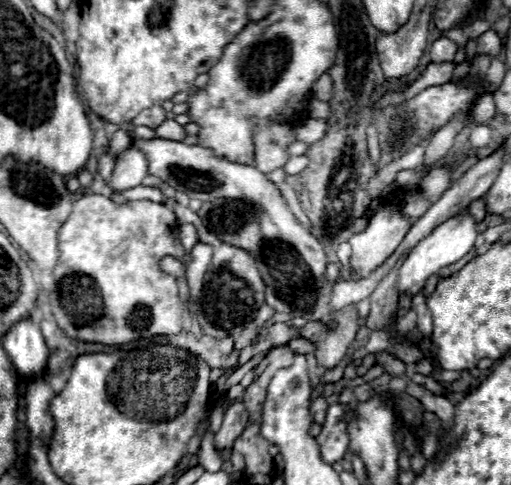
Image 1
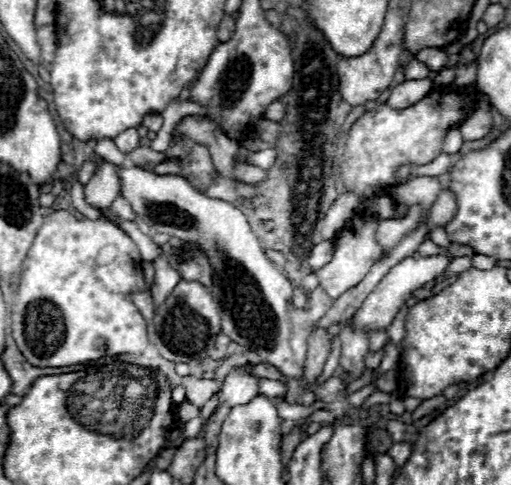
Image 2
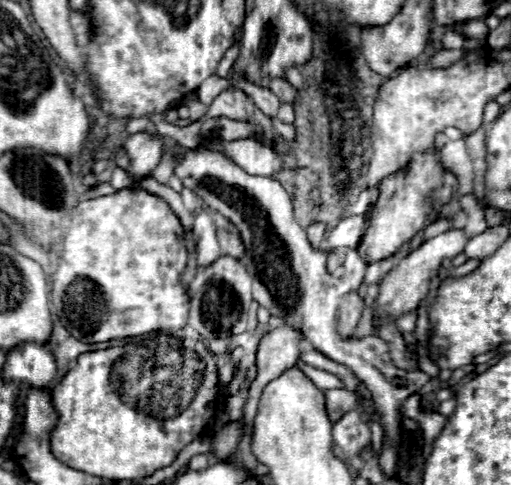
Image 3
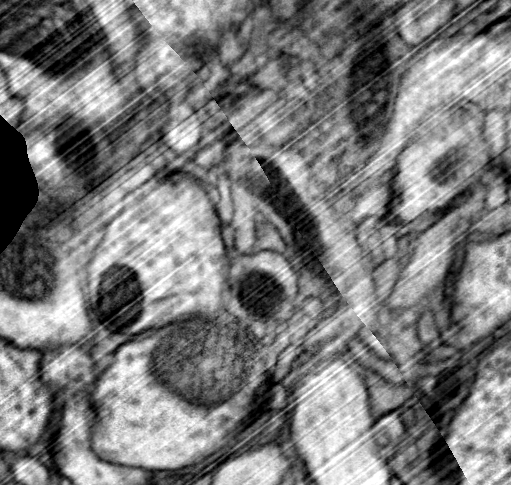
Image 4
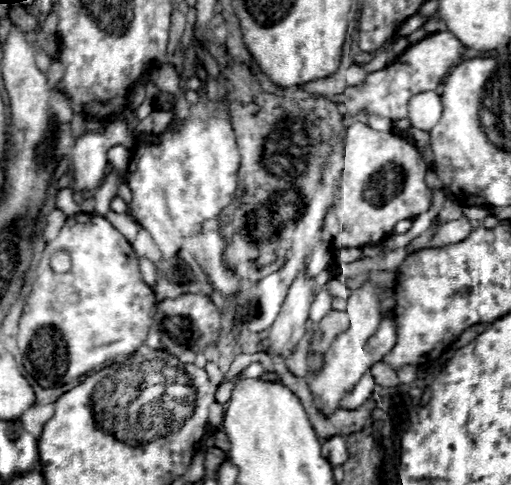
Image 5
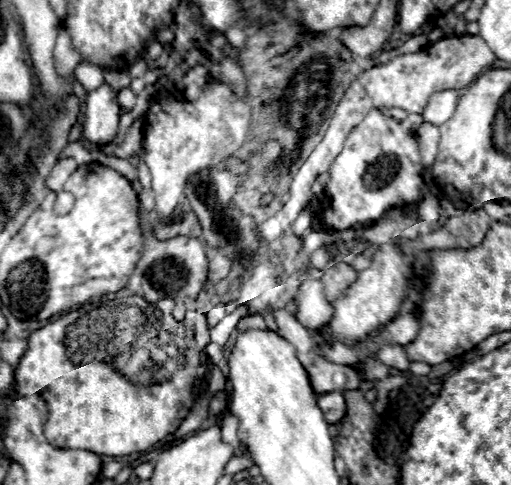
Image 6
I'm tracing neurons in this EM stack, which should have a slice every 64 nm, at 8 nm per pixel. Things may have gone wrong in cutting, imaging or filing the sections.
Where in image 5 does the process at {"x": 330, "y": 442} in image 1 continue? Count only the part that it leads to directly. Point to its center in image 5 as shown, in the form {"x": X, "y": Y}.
{"x": 335, "y": 450}

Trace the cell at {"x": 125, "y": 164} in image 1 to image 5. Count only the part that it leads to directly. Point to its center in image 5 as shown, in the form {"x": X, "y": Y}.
{"x": 90, "y": 153}

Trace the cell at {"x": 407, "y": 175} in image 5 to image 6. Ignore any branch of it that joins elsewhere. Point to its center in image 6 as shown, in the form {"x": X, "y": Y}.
{"x": 379, "y": 165}

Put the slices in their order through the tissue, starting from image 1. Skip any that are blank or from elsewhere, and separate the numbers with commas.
1, 2, 3, 4, 6, 5

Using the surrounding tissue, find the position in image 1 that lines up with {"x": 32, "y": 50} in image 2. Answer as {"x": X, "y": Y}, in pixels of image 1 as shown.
{"x": 62, "y": 25}

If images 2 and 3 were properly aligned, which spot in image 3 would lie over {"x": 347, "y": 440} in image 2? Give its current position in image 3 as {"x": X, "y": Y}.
{"x": 389, "y": 405}

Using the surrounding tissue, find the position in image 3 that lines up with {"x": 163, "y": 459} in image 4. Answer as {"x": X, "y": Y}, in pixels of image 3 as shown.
{"x": 123, "y": 468}

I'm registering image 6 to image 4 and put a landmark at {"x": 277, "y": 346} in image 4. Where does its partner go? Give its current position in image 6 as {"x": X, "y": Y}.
{"x": 210, "y": 322}

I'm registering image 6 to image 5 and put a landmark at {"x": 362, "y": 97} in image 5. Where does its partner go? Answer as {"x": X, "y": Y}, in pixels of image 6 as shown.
{"x": 387, "y": 80}

